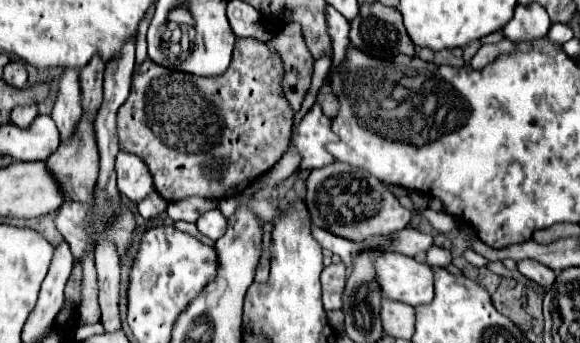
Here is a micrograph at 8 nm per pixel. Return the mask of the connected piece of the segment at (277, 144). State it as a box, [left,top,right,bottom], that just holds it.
[117,38,293,202]

